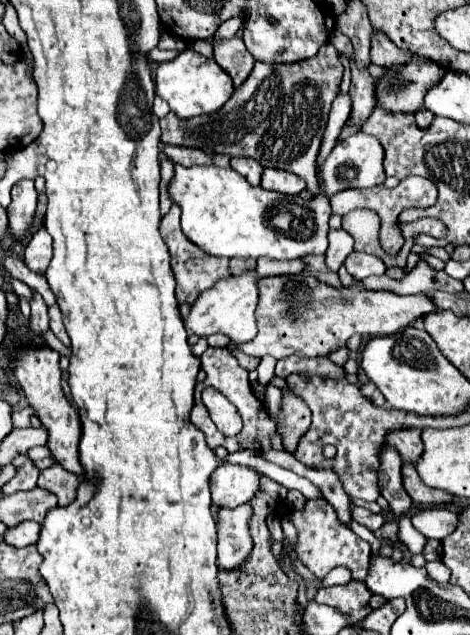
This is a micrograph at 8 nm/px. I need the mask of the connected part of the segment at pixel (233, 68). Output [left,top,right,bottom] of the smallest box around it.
[214,35,254,87]

